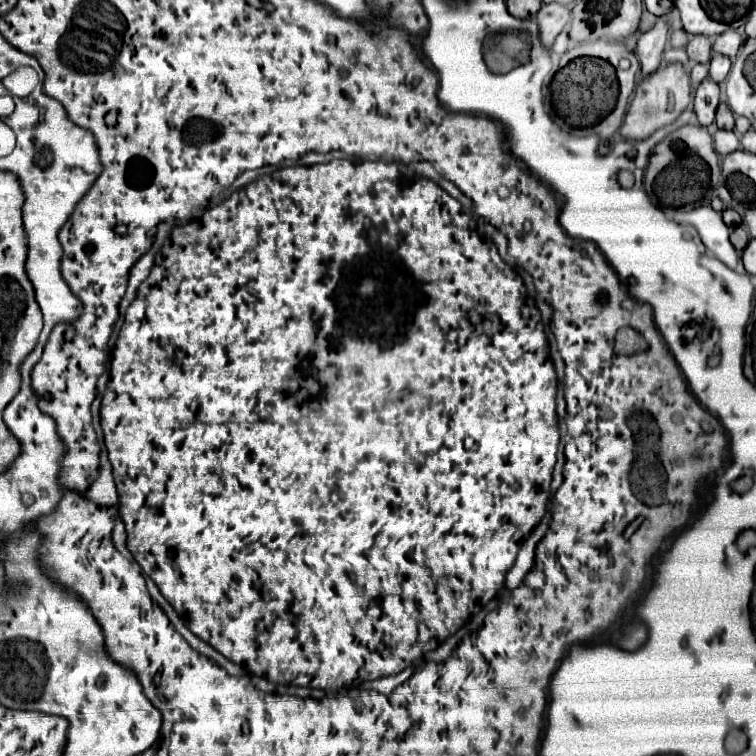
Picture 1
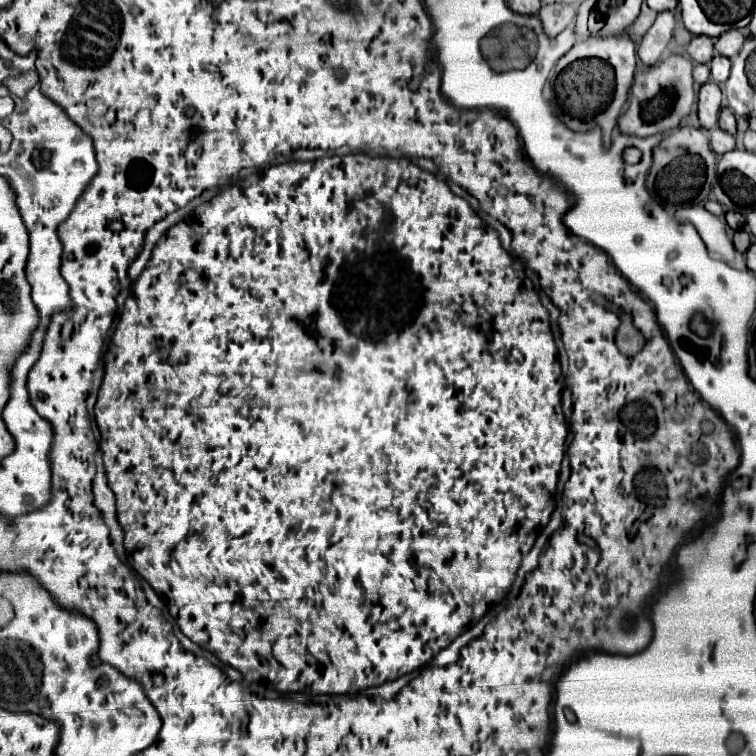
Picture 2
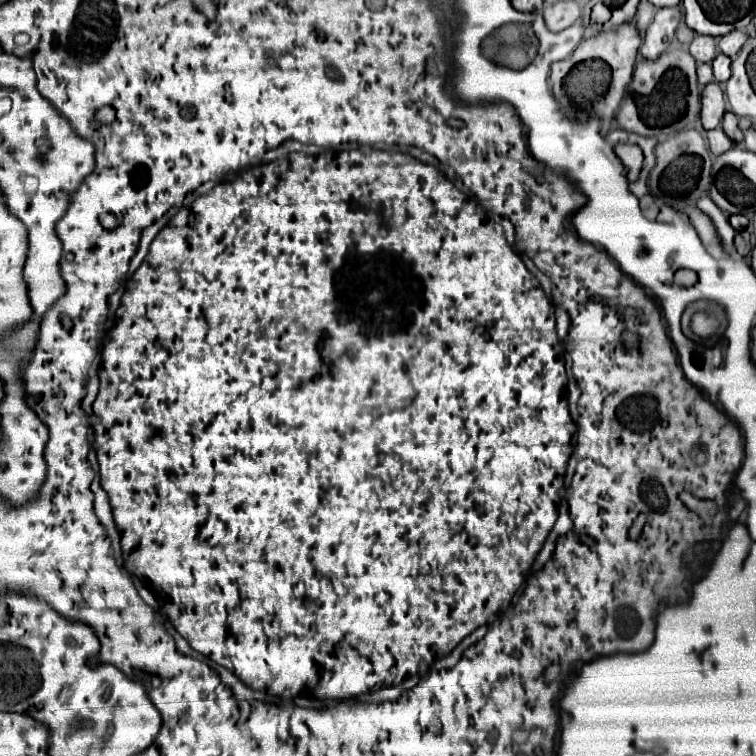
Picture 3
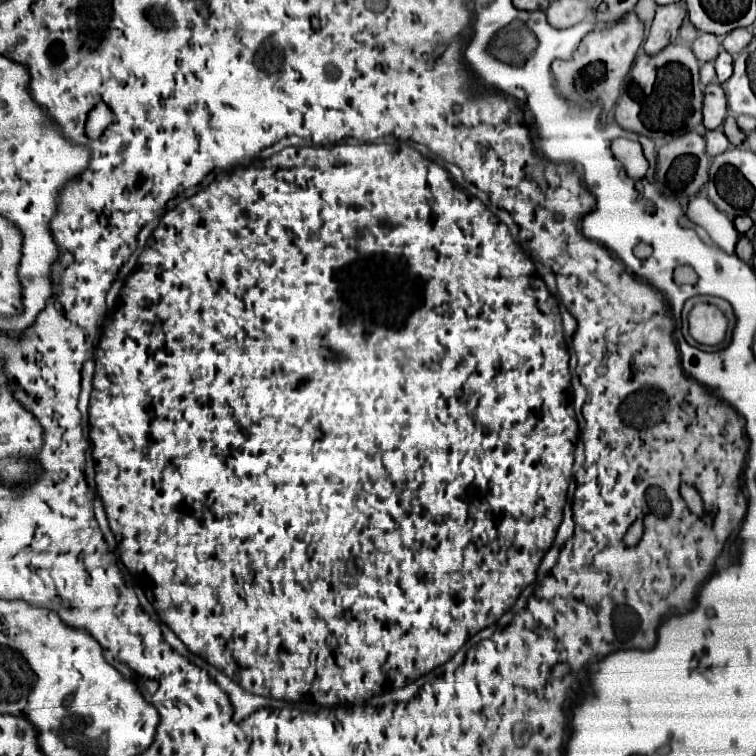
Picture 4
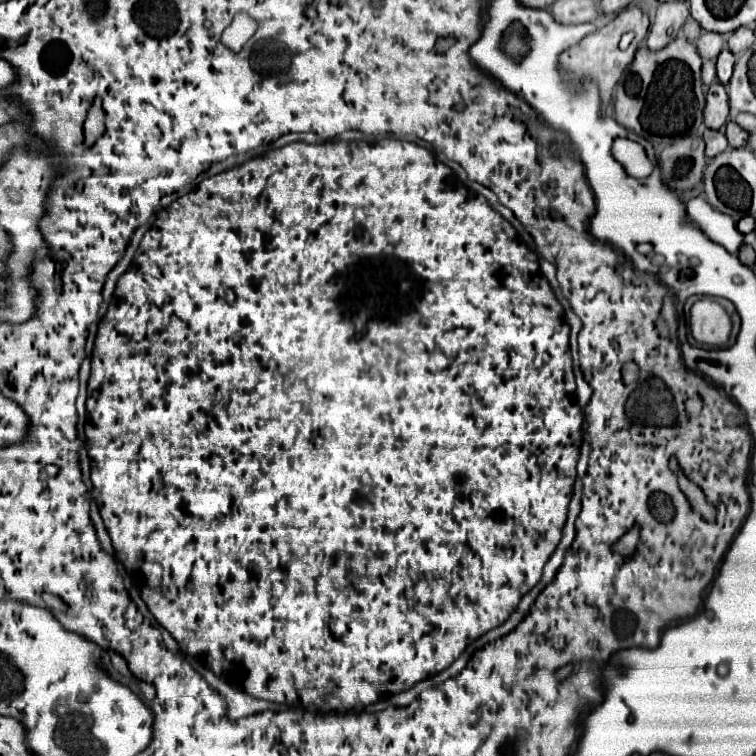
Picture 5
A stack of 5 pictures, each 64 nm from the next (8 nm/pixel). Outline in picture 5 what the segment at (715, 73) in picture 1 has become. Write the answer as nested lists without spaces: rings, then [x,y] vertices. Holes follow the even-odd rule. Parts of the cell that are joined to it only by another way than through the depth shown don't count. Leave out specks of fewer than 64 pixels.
[[[724,48],[724,50],[720,52],[720,56],[718,56],[718,80],[720,80],[722,84],[726,84],[726,82],[730,80],[732,68],[734,68],[734,60],[736,60],[736,56],[734,56],[728,48]]]

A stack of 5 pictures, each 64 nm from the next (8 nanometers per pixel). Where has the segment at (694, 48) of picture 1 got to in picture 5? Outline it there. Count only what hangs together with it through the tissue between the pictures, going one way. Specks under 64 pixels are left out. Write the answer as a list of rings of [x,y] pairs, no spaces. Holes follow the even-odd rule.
[[[702,32],[702,36],[696,42],[696,48],[698,48],[702,60],[718,58],[718,54],[724,48],[724,38],[722,38],[722,34],[716,34],[716,32]]]

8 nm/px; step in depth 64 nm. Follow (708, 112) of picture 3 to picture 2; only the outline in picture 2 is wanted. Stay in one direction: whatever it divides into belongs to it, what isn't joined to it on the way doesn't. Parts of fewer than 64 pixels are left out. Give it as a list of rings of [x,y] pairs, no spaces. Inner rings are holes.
[[[706,82],[700,88],[700,102],[698,102],[698,118],[702,128],[710,130],[718,124],[718,116],[720,116],[720,108],[722,108],[722,94],[718,84],[714,82]]]

